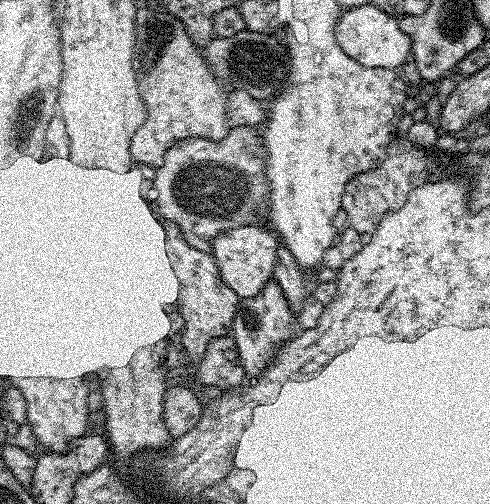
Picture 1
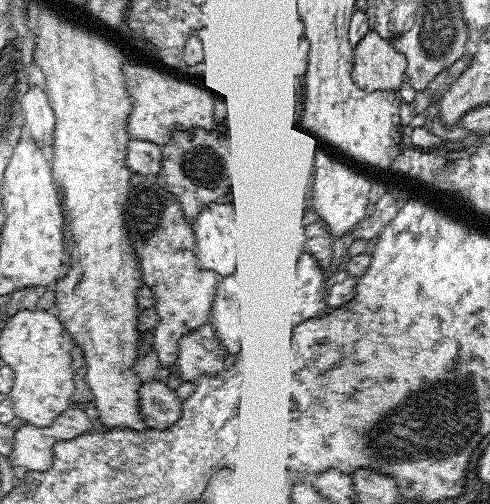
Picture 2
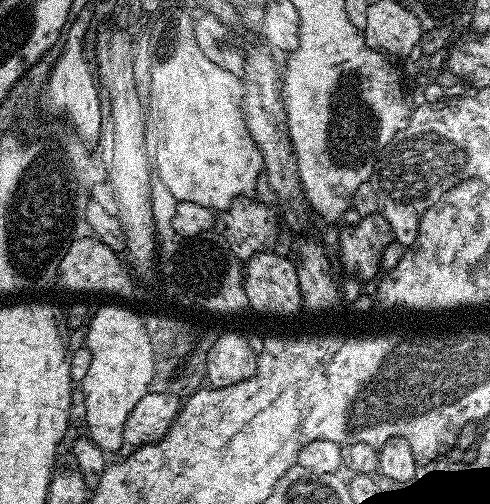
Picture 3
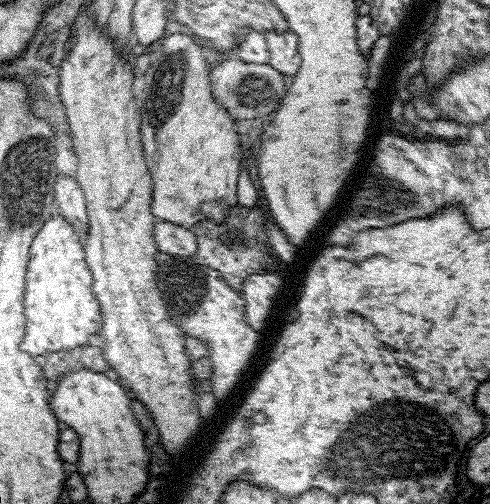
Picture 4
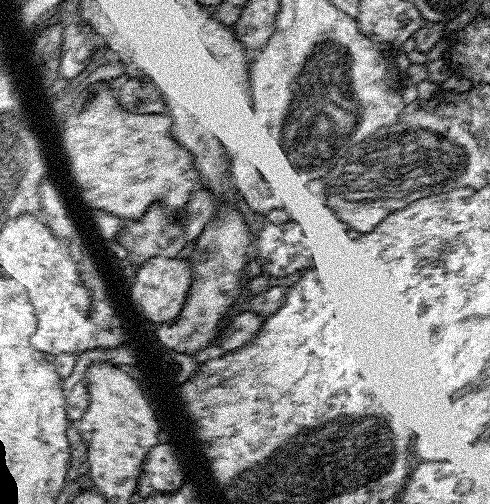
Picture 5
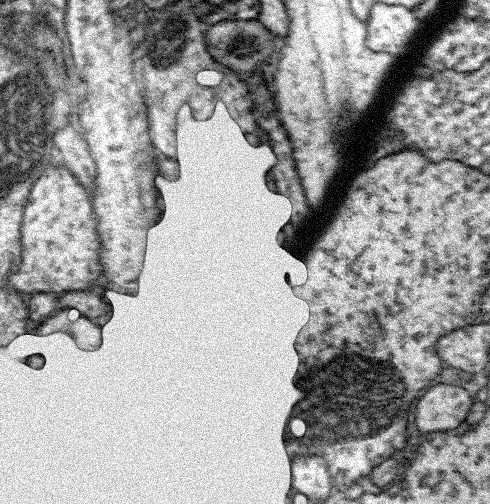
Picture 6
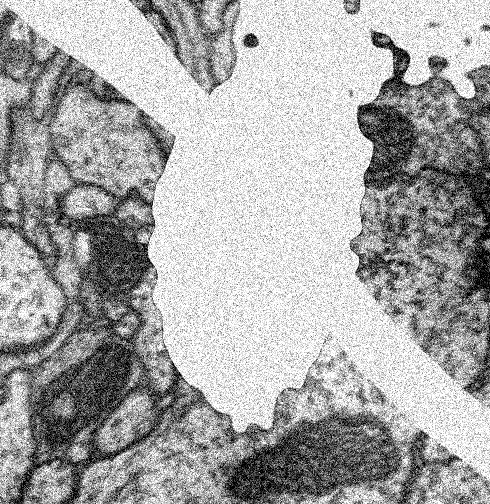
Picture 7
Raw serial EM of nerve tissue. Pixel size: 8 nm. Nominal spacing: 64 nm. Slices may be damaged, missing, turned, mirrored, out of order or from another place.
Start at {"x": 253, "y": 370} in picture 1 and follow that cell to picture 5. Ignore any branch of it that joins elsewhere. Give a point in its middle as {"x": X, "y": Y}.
{"x": 224, "y": 242}

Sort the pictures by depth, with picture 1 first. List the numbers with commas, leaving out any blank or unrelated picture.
1, 2, 4, 6, 3, 5, 7

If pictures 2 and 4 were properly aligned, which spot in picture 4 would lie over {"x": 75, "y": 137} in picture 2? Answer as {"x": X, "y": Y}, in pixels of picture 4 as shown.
{"x": 103, "y": 210}

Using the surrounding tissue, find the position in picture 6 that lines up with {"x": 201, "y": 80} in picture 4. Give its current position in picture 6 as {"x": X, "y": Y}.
{"x": 202, "y": 36}

